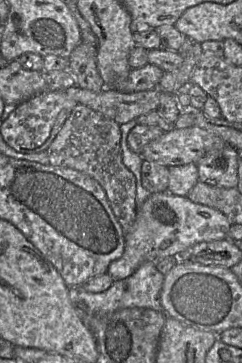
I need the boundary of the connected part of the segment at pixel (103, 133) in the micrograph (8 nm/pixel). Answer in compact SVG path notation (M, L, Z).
M78 104L48 147L47 154L49 165L71 168L96 180L105 190L114 215L126 233L131 229L137 213L136 177L122 161L121 136L120 124Z

